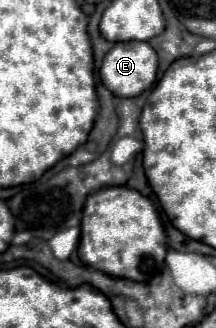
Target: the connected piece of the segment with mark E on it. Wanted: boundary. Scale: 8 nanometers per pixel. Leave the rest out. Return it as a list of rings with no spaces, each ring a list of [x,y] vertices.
[[[119,42],[105,54],[99,76],[115,96],[139,96],[155,84],[157,54],[149,42]]]

